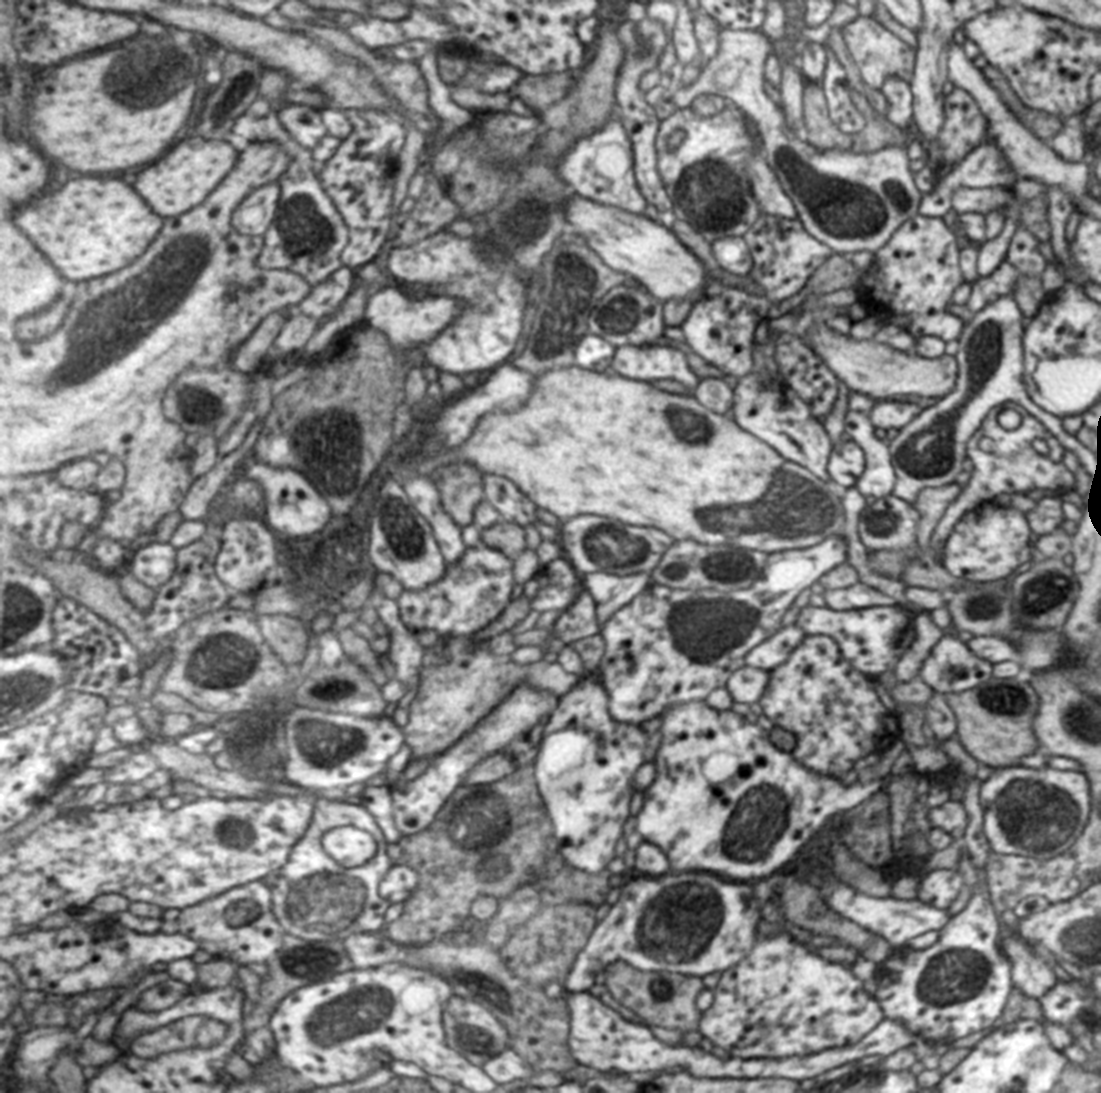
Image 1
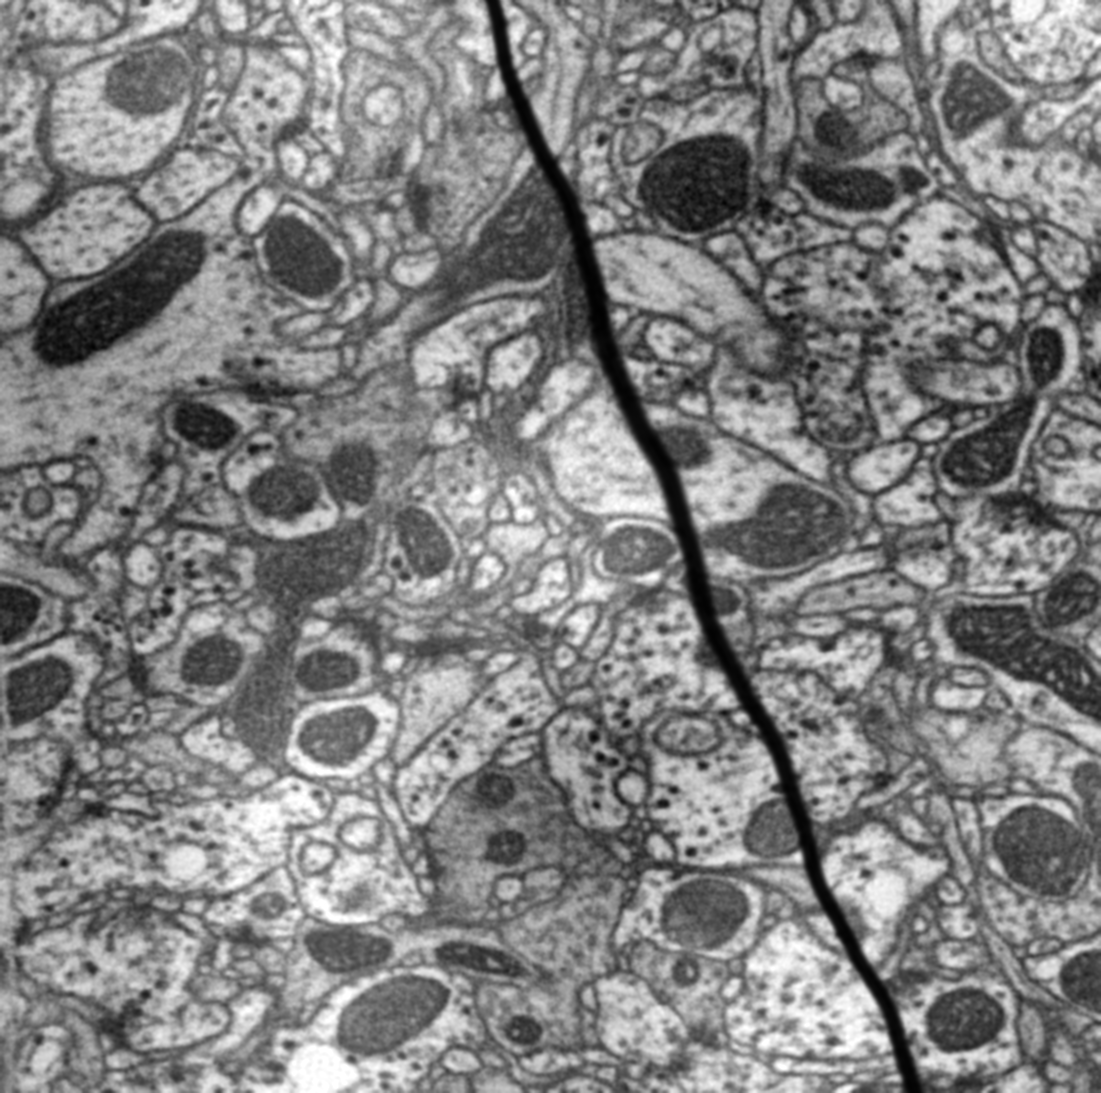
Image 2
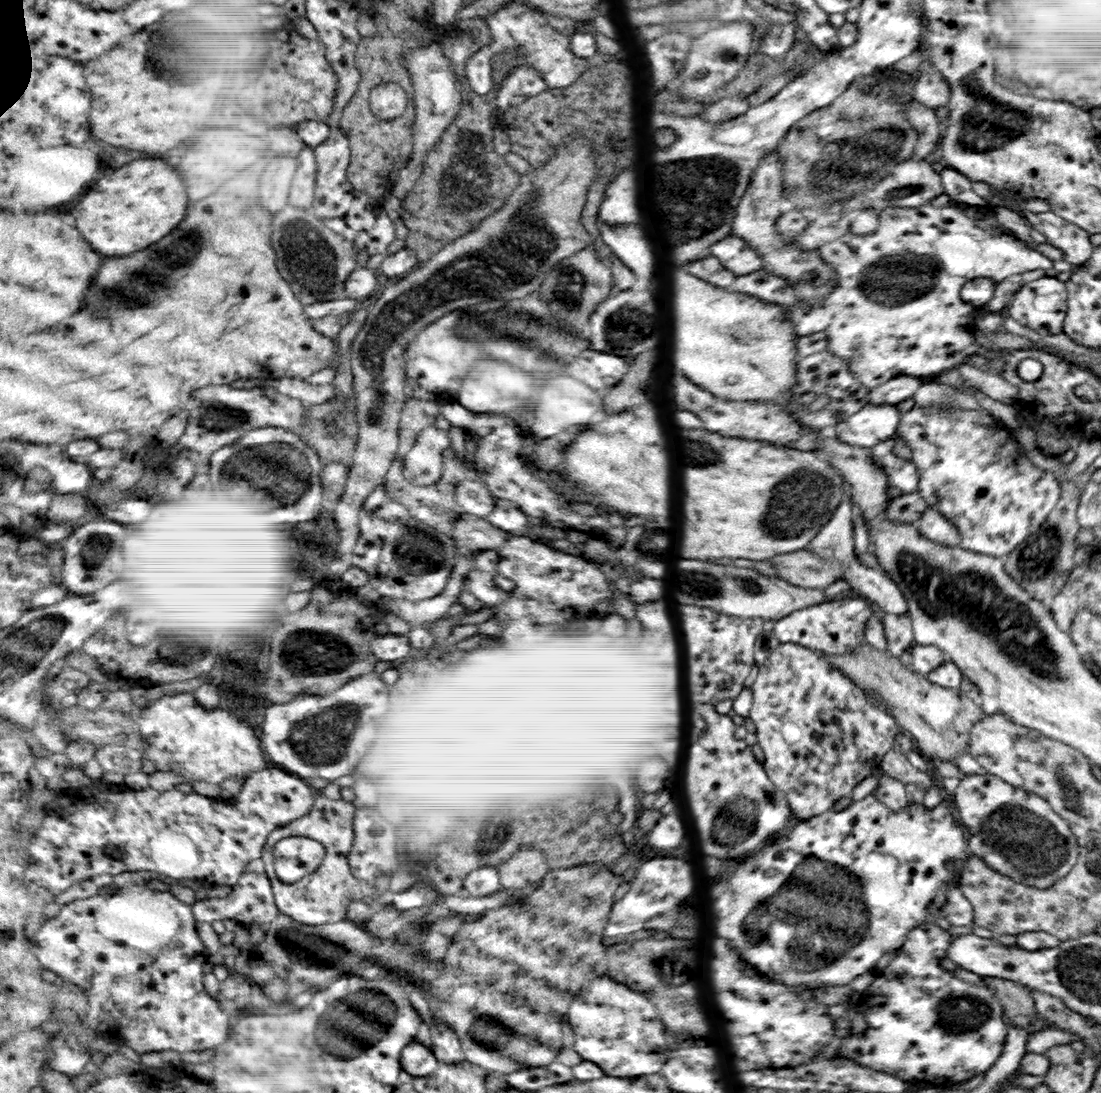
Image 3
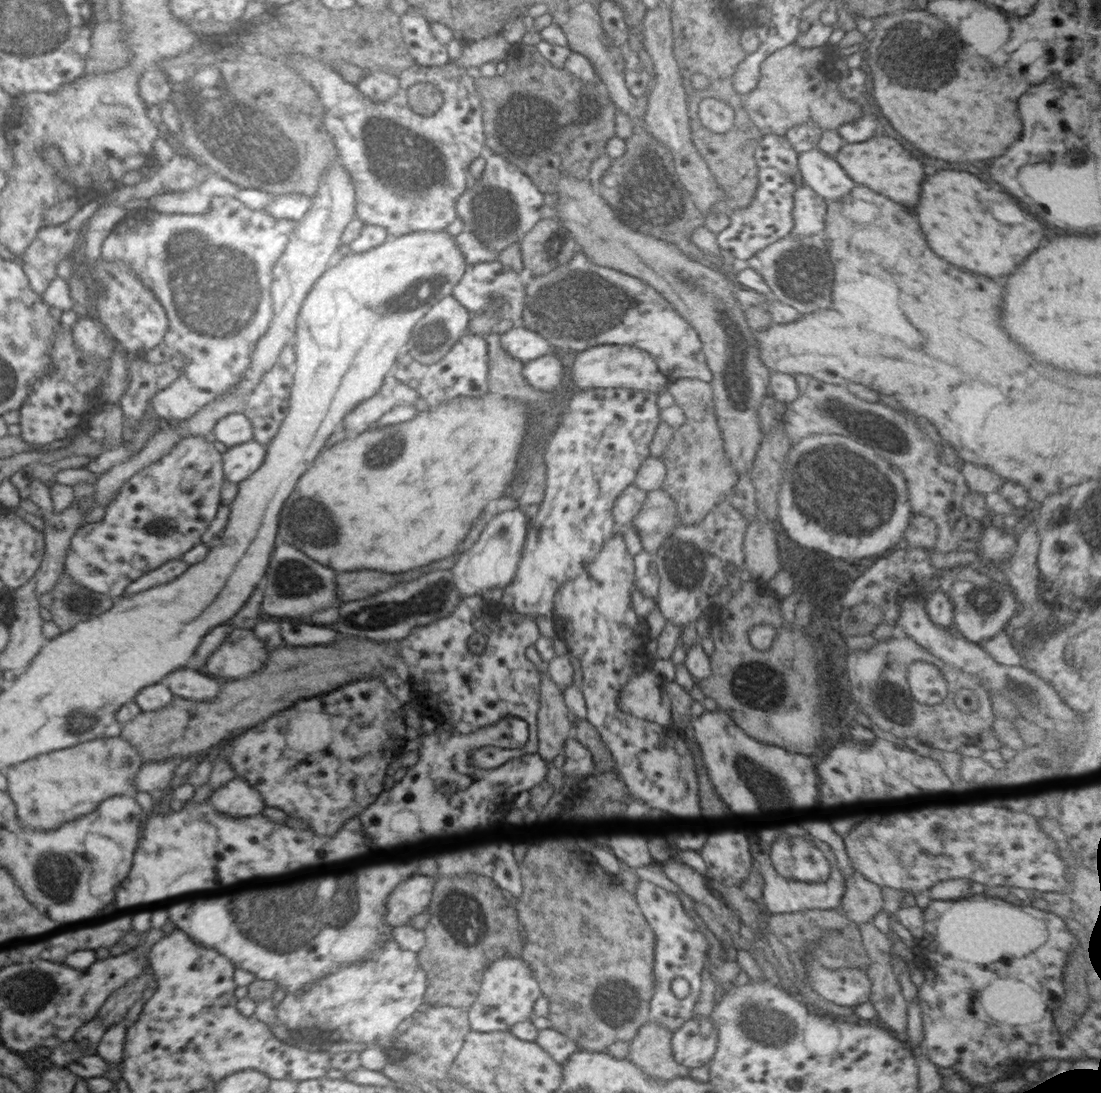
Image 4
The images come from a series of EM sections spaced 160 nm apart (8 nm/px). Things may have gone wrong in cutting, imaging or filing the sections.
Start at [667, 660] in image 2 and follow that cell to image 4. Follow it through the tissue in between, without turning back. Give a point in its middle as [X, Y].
[451, 687]

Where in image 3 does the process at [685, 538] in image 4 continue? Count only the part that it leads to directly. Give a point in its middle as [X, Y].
[408, 558]

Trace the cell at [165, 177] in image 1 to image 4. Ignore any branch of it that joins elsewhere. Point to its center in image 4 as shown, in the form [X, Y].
[879, 165]

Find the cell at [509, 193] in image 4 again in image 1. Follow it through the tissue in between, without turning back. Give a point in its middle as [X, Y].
[644, 43]

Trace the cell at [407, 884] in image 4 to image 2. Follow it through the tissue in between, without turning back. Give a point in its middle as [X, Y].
[800, 1002]

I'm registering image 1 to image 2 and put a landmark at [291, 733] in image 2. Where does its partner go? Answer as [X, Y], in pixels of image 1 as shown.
[289, 747]

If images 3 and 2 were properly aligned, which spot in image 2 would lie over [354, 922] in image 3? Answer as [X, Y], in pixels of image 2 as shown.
[383, 919]

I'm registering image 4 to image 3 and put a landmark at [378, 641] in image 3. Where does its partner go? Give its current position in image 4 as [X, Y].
[711, 662]

